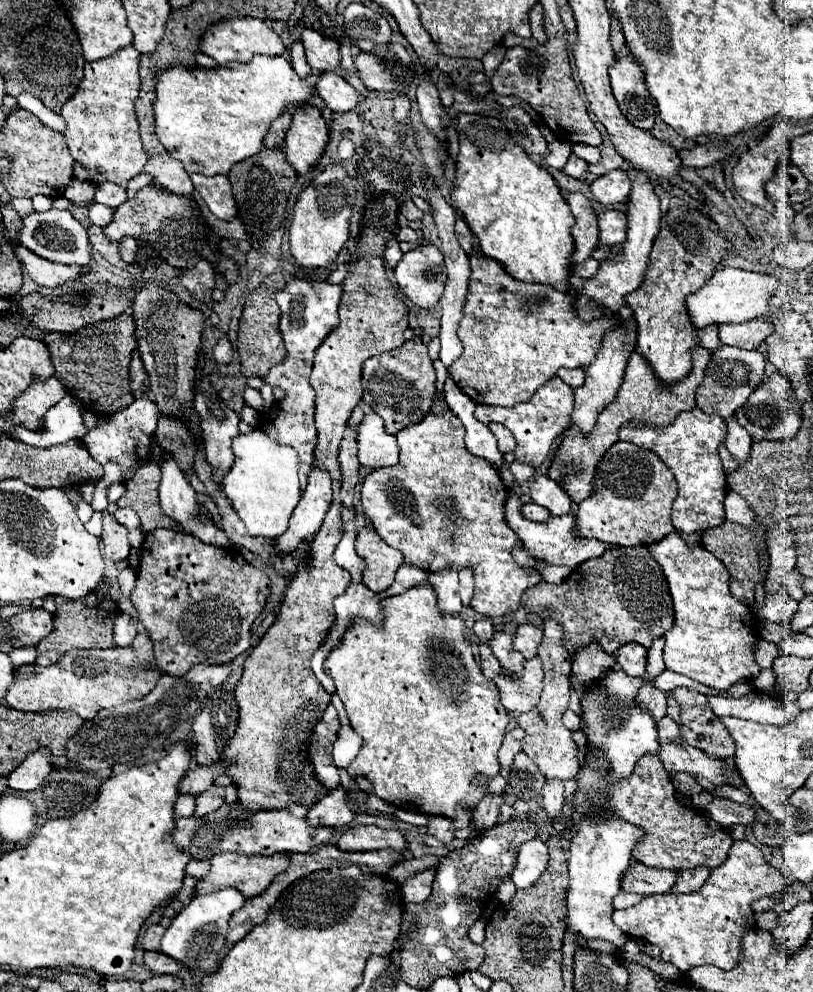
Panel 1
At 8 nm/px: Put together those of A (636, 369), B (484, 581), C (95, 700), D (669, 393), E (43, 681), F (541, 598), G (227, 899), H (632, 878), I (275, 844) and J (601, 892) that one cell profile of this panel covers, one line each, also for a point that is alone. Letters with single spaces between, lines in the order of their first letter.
A D
B
C E
F
G
H
I
J

